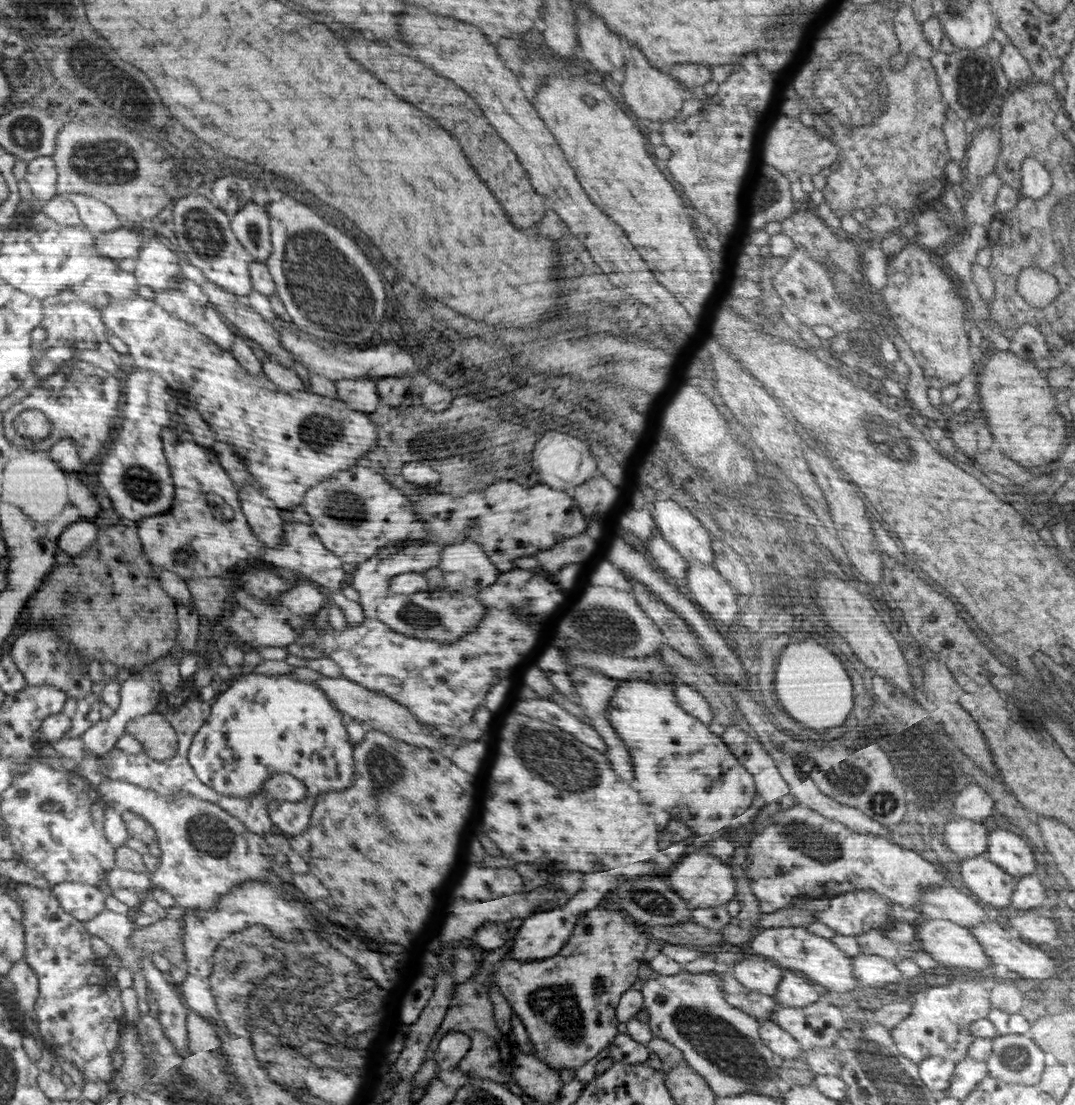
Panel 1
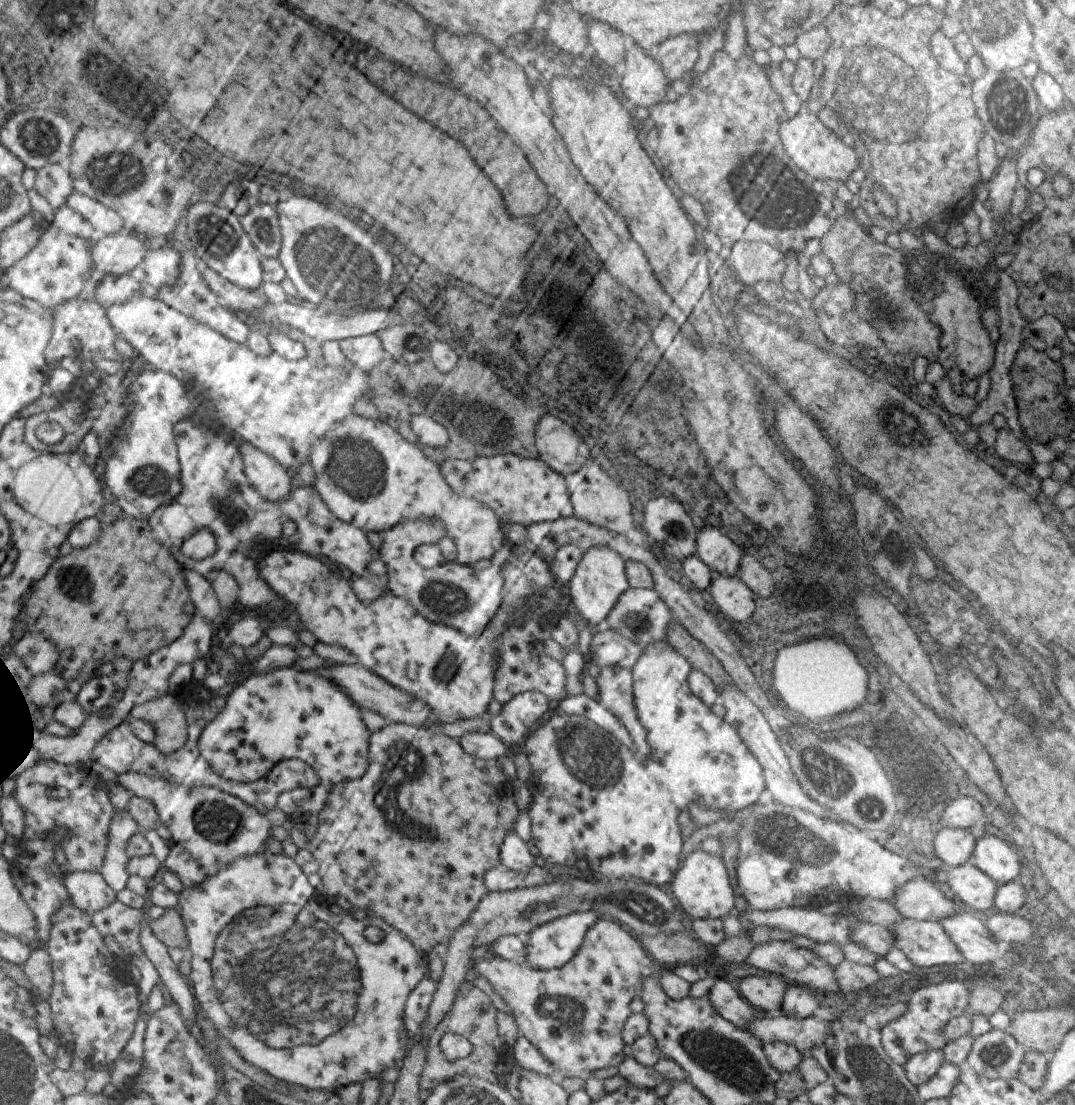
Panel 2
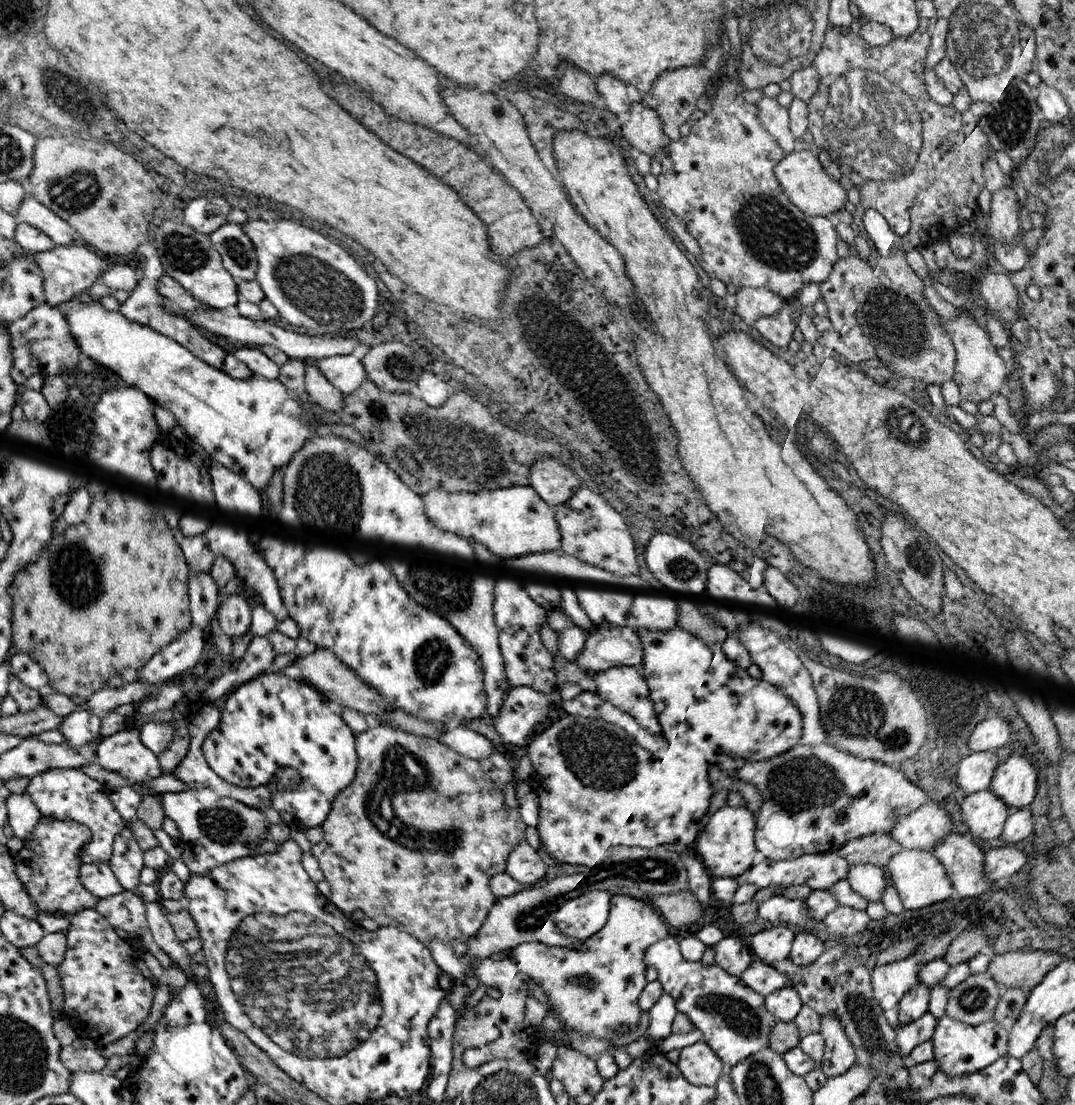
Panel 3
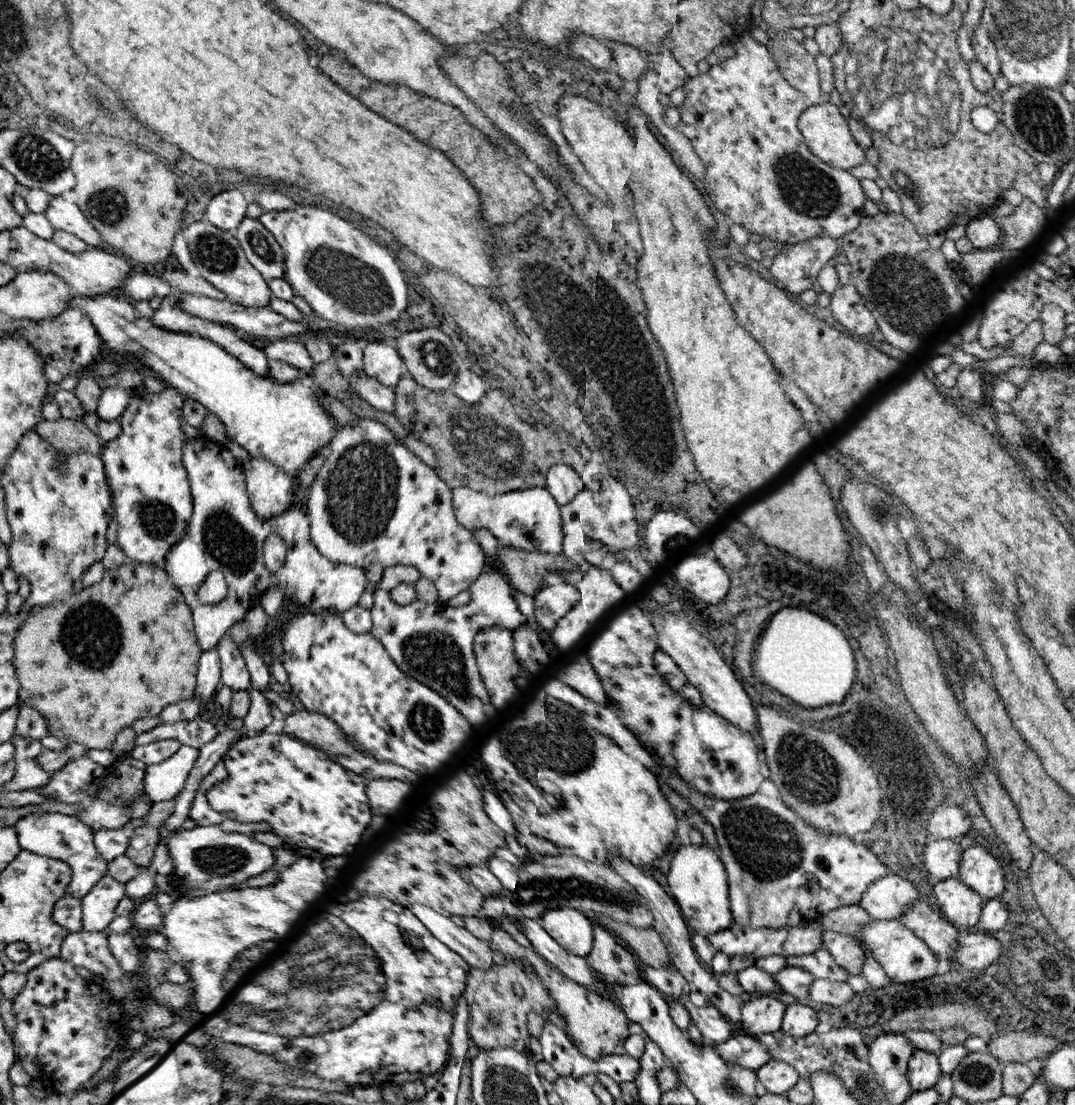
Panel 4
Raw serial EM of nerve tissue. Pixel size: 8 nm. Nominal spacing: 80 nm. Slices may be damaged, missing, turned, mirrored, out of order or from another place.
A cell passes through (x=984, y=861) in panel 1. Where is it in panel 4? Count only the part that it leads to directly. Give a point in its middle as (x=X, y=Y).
(x=958, y=902)

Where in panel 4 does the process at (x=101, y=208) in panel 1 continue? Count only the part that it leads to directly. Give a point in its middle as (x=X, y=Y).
(x=62, y=215)

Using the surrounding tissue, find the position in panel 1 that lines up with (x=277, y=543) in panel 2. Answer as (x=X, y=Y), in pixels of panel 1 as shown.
(x=262, y=564)

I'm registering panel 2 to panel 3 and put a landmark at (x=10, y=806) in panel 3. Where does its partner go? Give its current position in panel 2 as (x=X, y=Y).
(x=3, y=803)

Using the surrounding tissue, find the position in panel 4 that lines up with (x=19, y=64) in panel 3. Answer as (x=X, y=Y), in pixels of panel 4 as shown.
(x=53, y=74)

